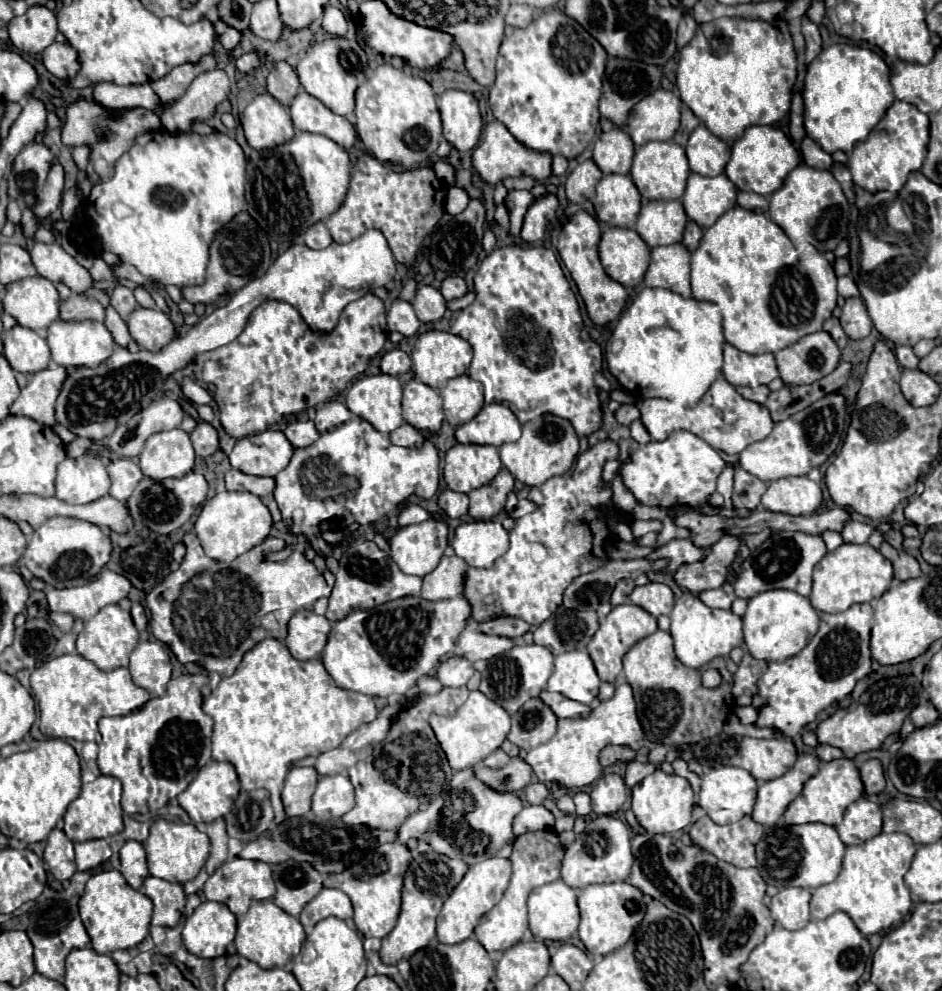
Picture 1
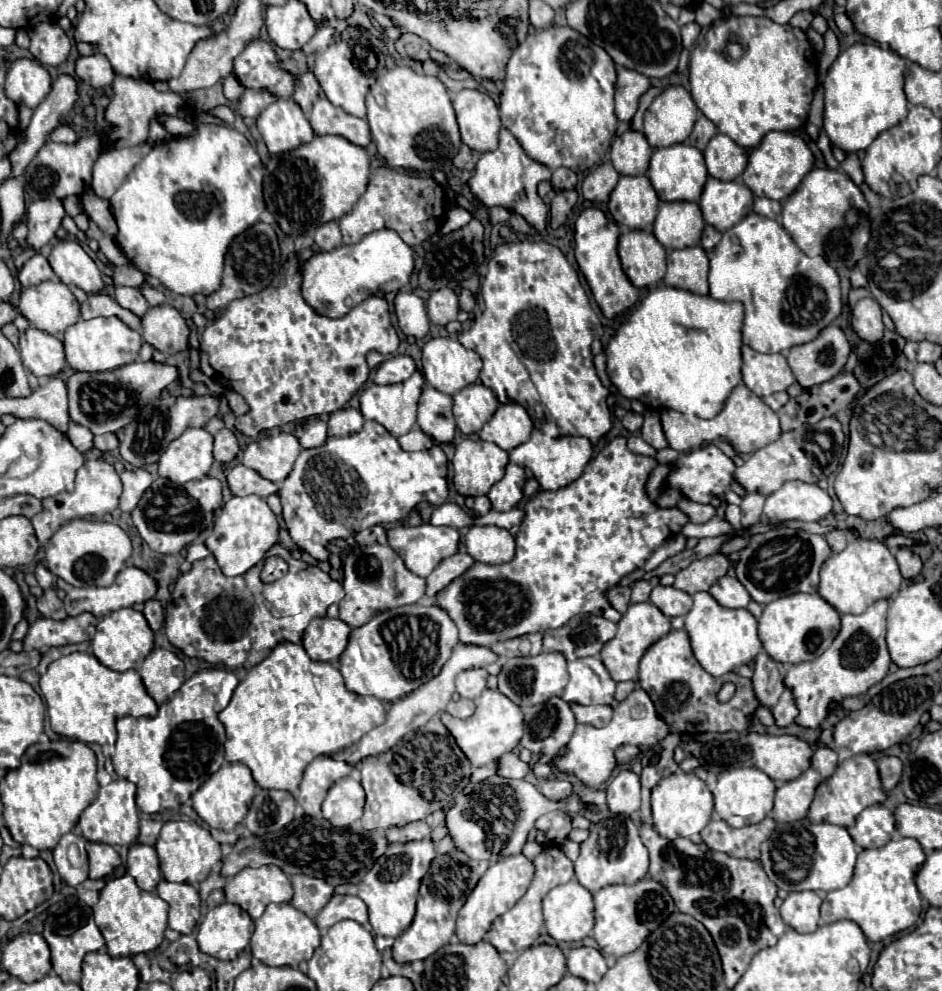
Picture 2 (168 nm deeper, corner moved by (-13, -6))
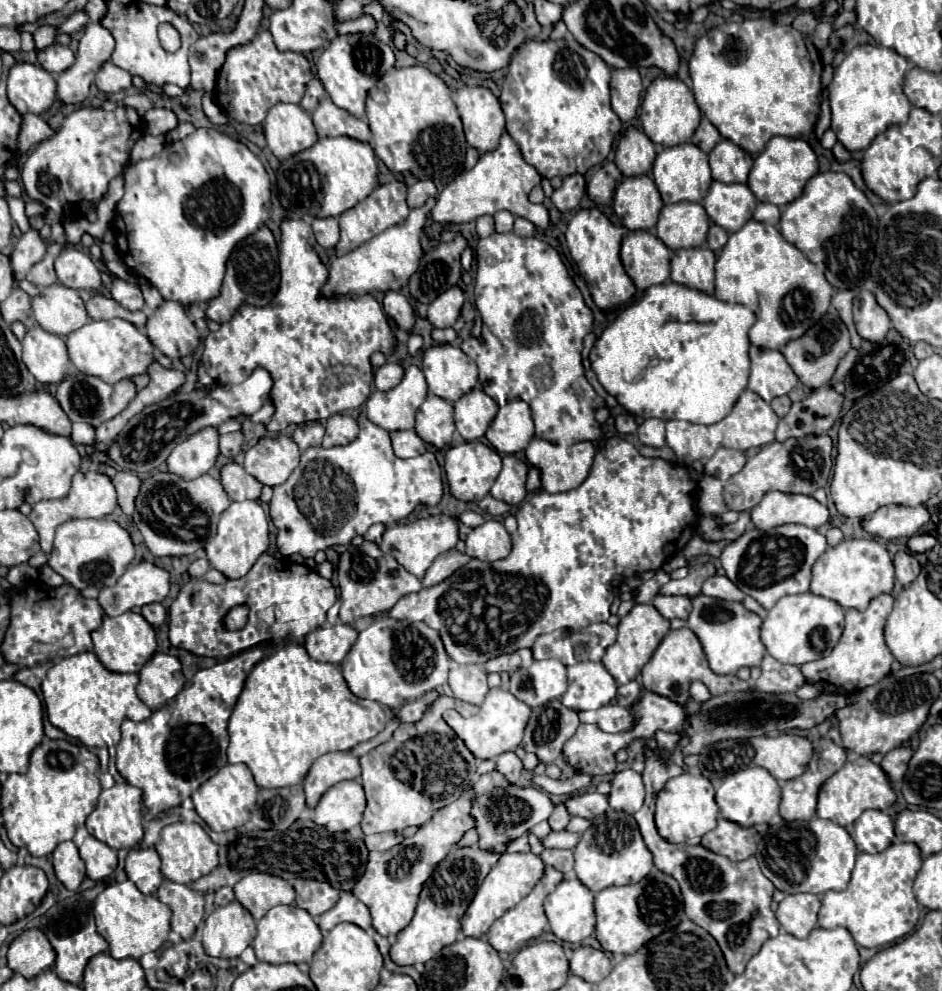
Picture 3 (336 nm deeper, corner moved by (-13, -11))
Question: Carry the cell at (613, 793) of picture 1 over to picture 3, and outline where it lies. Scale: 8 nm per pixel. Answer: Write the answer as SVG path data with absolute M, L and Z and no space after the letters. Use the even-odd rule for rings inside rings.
M623 769L615 773L609 793L609 805L615 811L633 815L643 807L643 797L645 797L645 787L639 773L635 773L633 769Z

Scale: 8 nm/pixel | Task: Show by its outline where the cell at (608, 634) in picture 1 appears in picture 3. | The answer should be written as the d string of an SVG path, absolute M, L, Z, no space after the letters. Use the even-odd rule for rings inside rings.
M639 603L633 605L633 609L619 623L617 641L611 647L607 647L607 651L603 655L605 669L613 675L613 679L617 683L629 683L629 681L637 679L639 671L649 661L649 657L653 655L655 647L661 643L661 639L667 633L669 633L669 621L663 619L659 615L659 611L655 611L653 605L639 605Z

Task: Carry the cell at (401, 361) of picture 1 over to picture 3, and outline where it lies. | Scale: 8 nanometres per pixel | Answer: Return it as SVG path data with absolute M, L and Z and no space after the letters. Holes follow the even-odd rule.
M385 363L375 369L375 387L379 391L389 391L401 383L405 369L399 363Z

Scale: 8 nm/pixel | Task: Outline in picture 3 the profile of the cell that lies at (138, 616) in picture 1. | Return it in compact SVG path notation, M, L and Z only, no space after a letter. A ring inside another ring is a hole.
M149 603L143 607L143 613L141 613L147 623L151 623L153 629L159 629L163 623L165 623L165 617L167 617L167 611L161 603Z

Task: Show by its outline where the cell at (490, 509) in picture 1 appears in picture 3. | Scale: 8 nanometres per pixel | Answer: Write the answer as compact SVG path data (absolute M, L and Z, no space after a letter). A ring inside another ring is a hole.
M505 455L503 469L495 485L491 487L491 495L509 505L519 505L527 497L525 479L527 479L527 465L515 455Z

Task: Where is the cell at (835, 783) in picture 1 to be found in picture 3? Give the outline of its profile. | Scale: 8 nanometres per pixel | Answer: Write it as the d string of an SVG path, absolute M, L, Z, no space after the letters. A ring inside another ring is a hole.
M857 757L855 761L847 761L827 783L823 783L819 791L819 803L817 803L817 817L829 819L833 823L839 823L841 827L851 827L853 821L867 809L881 809L885 811L895 803L893 787L885 775L885 771L875 765L867 757Z

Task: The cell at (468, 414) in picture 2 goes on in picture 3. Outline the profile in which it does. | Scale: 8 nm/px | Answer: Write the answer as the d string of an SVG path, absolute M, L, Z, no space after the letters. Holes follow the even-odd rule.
M473 389L455 403L455 427L465 441L477 441L485 435L495 413L497 403L481 389Z

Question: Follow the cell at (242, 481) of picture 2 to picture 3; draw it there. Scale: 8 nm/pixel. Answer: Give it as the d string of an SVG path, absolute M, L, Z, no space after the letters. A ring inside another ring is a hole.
M227 463L221 467L221 483L225 493L231 501L245 501L245 499L259 499L263 483L259 483L253 475L249 475L241 465Z

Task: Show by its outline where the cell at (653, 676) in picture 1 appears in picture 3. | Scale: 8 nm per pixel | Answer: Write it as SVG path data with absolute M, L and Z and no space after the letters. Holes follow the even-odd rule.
M681 627L677 631L669 631L665 635L665 639L659 643L659 647L655 649L653 657L647 661L647 665L641 671L643 689L675 701L677 705L681 705L685 709L685 715L689 717L689 715L699 713L701 711L701 705L703 705L699 701L693 701L691 695L689 695L689 687L691 687L693 681L701 681L709 689L711 697L723 695L727 691L751 691L751 687L749 687L747 681L741 681L735 675L715 675L709 669L707 659L705 659L705 653L701 649L701 643L699 643L697 635L691 629Z

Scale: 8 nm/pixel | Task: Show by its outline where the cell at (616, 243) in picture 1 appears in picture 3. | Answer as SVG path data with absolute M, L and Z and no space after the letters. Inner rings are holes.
M631 231L621 245L621 261L639 291L669 279L671 251L651 231Z

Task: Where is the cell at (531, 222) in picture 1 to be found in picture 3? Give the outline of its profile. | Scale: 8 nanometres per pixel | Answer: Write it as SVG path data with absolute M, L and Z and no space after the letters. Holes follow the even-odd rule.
M569 175L563 179L563 185L553 193L551 201L559 211L571 211L579 205L583 195L585 195L583 175Z

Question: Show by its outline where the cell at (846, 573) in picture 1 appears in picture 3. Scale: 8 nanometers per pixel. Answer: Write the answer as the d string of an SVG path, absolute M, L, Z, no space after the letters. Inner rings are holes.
M849 539L841 541L835 547L829 547L815 561L811 593L833 599L845 609L865 611L871 599L883 593L893 593L893 585L895 585L895 569L887 549L875 539Z

